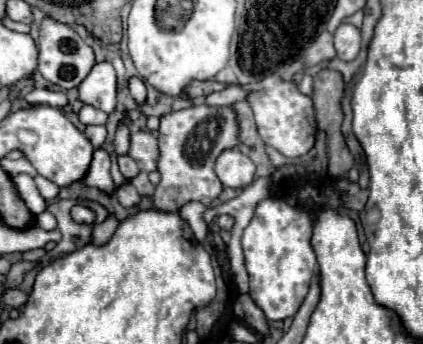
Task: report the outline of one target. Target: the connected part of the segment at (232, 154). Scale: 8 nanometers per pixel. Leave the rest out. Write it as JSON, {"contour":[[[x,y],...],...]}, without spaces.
{"contour":[[[238,149],[224,151],[216,161],[216,175],[230,189],[244,189],[254,181],[254,163]]]}

